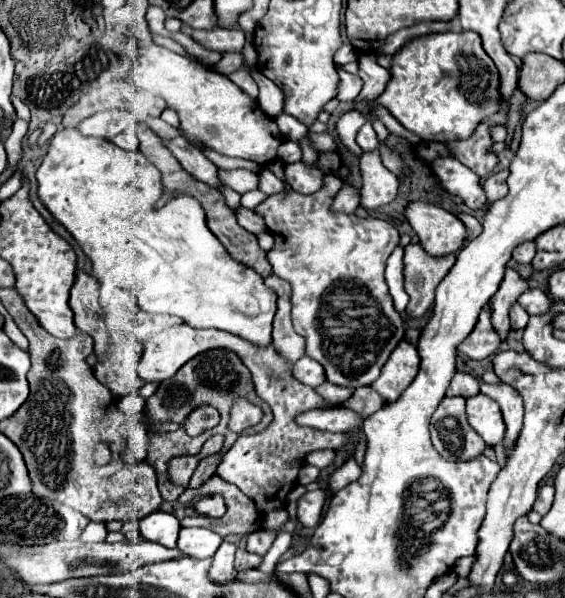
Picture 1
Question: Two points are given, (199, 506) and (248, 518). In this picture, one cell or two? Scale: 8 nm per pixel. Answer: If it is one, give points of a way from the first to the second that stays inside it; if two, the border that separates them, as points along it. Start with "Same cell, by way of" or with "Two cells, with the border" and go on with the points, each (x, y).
Two cells, with the border (202, 496), (210, 494), (223, 494), (223, 497), (225, 498), (227, 512), (221, 518), (211, 519)

